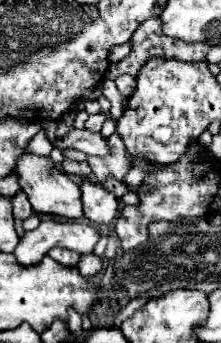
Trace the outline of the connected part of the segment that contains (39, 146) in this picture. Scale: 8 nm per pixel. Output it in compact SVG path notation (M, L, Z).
M41 130L39 134L35 134L33 140L31 140L31 144L27 144L25 150L35 152L35 154L49 154L51 148L47 148L47 136L45 136L45 132Z

